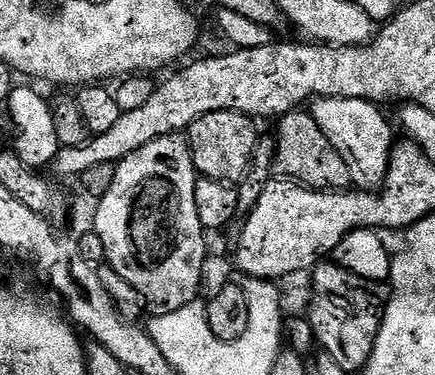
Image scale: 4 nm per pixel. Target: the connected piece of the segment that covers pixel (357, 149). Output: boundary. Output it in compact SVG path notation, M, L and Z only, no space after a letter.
M317 98L310 103L309 112L313 120L317 120L317 128L325 132L325 140L341 152L341 160L349 164L351 181L356 190L378 191L382 187L383 181L387 179L387 165L391 159L391 126L387 123L387 118L382 114L380 107L373 102L366 102L363 98Z

